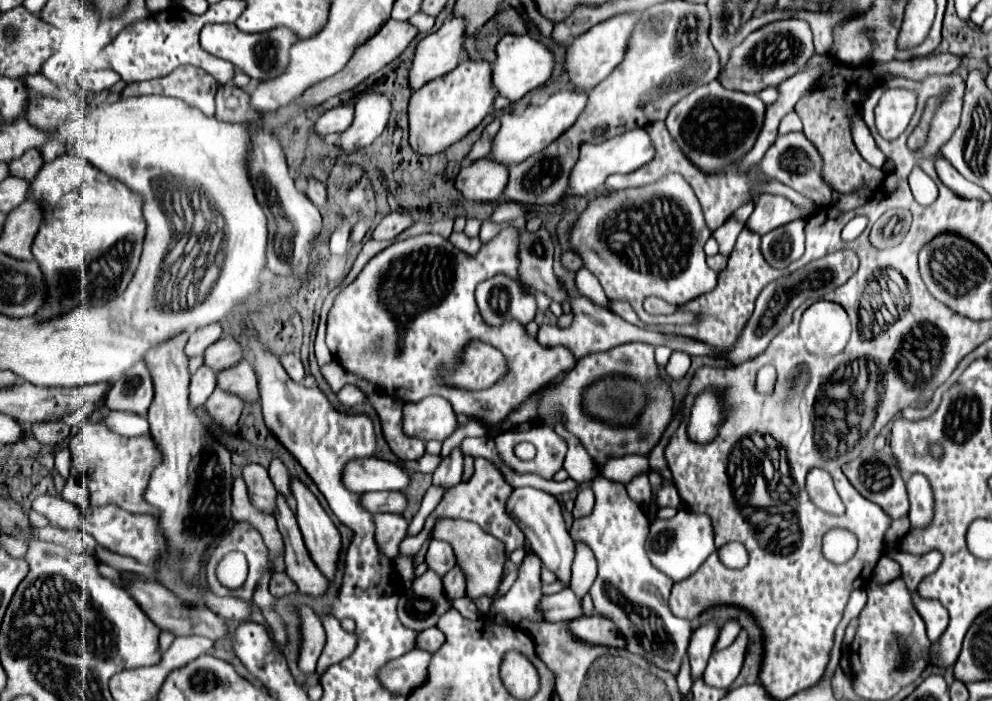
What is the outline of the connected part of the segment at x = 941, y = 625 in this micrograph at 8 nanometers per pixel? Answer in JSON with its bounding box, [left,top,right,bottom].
[914,593,948,645]

